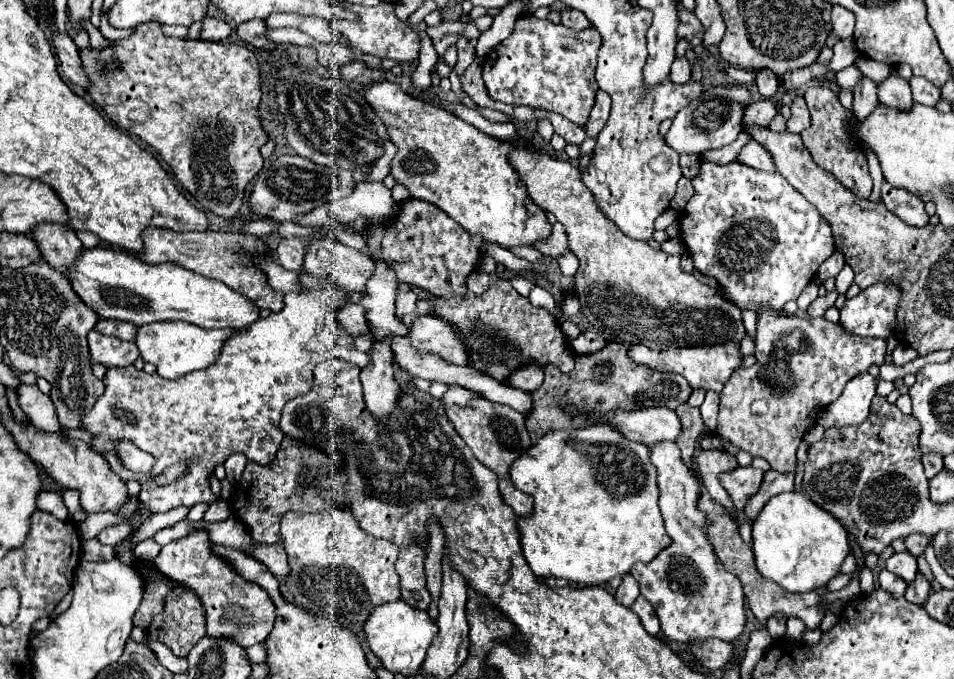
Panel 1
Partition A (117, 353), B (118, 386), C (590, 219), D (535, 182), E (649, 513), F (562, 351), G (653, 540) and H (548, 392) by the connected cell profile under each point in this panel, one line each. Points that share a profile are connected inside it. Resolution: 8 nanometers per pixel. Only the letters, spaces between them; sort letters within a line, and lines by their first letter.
A
B
C D
E G
F
H

